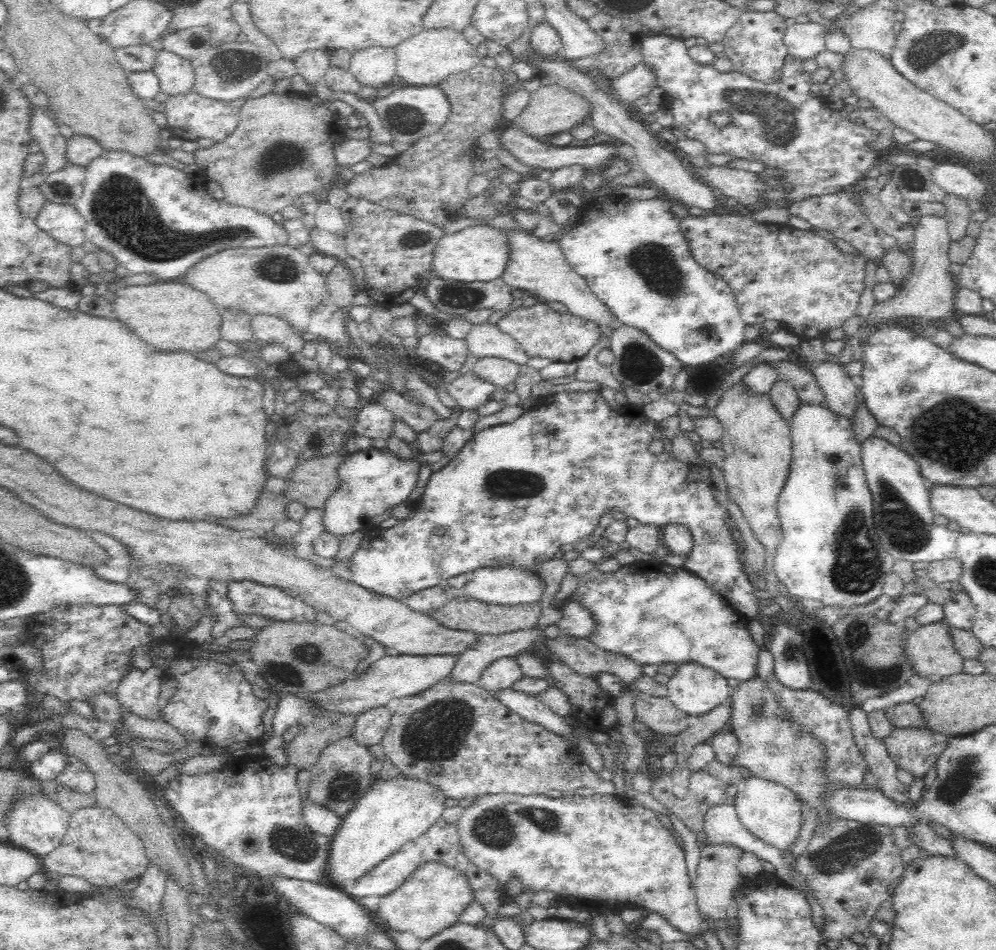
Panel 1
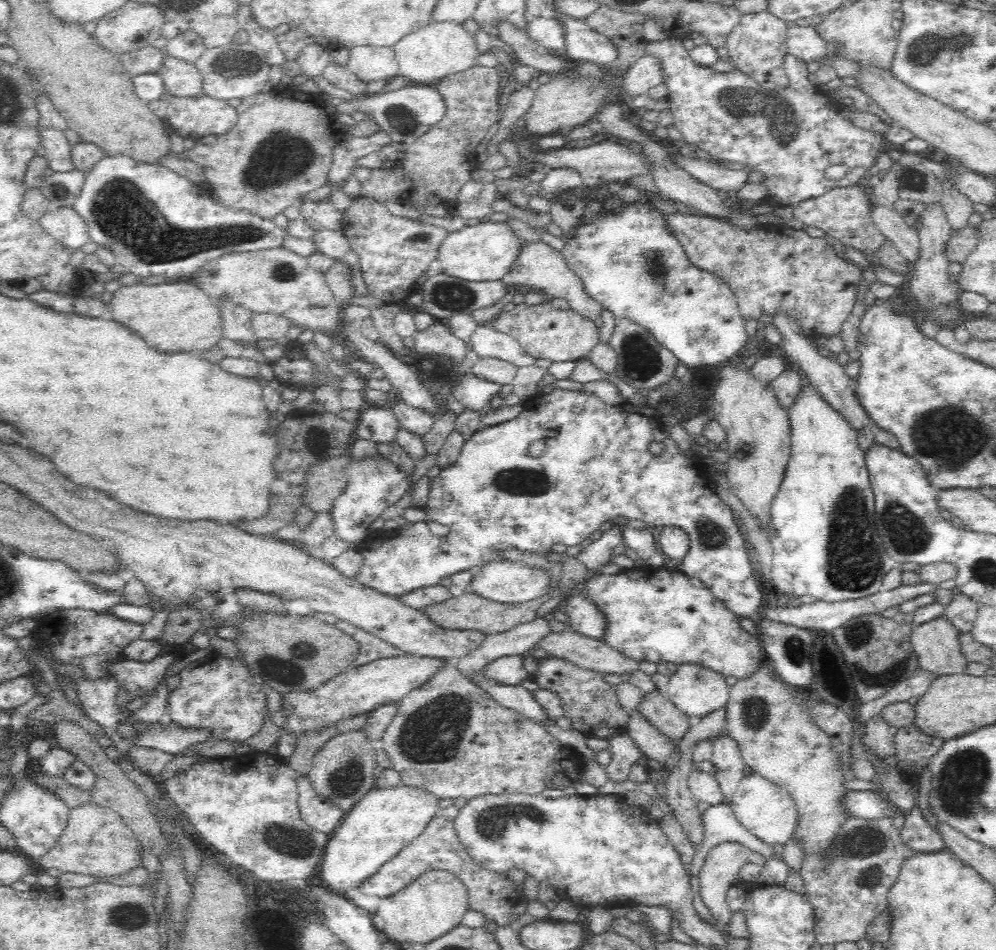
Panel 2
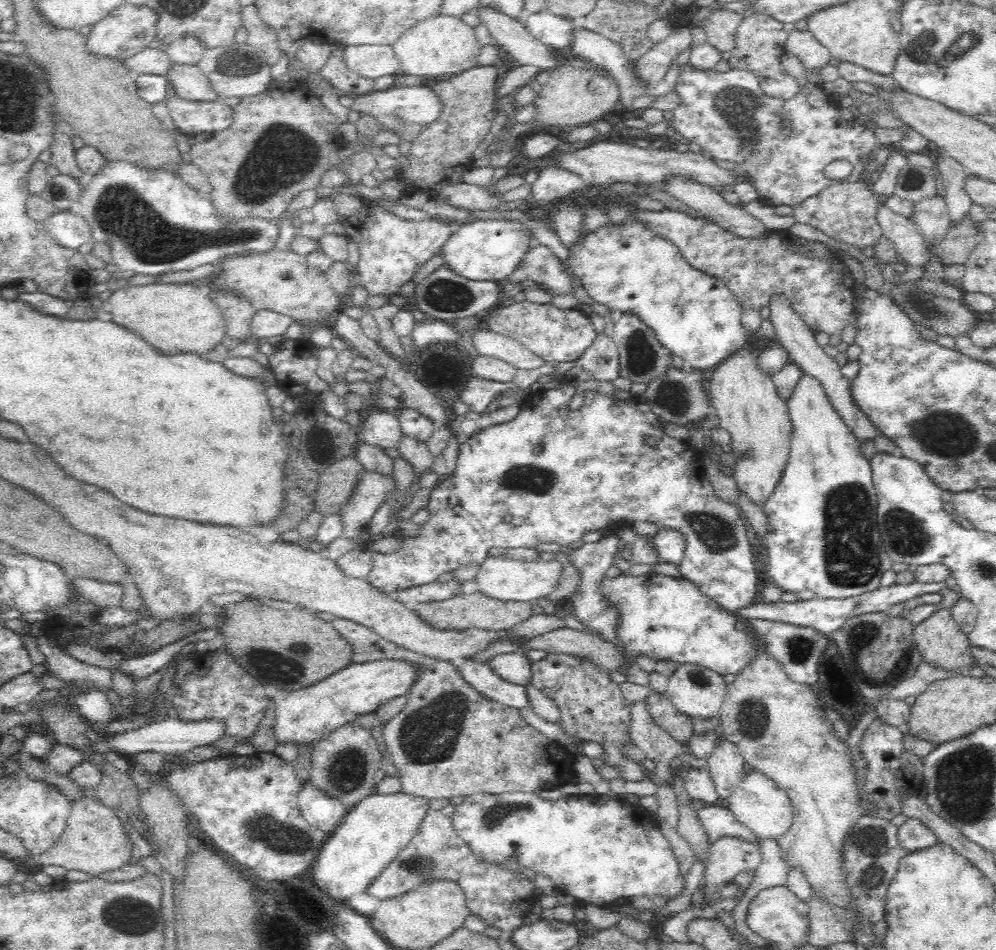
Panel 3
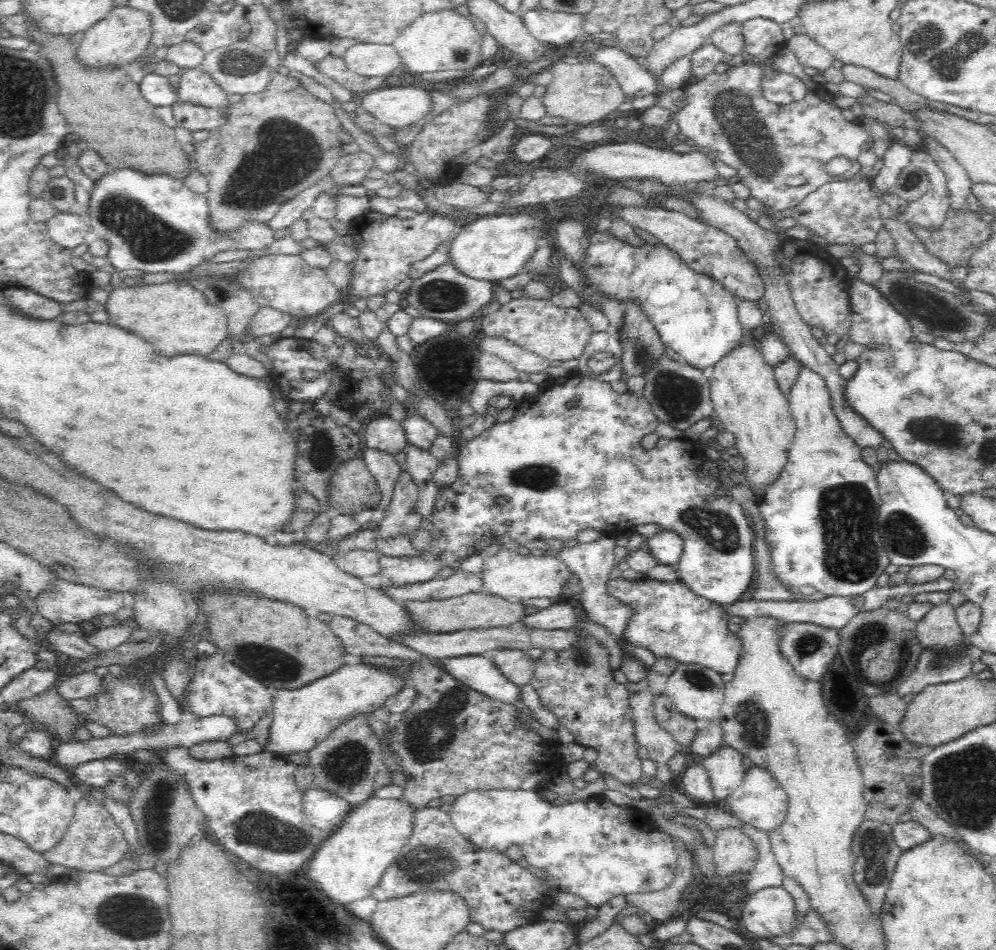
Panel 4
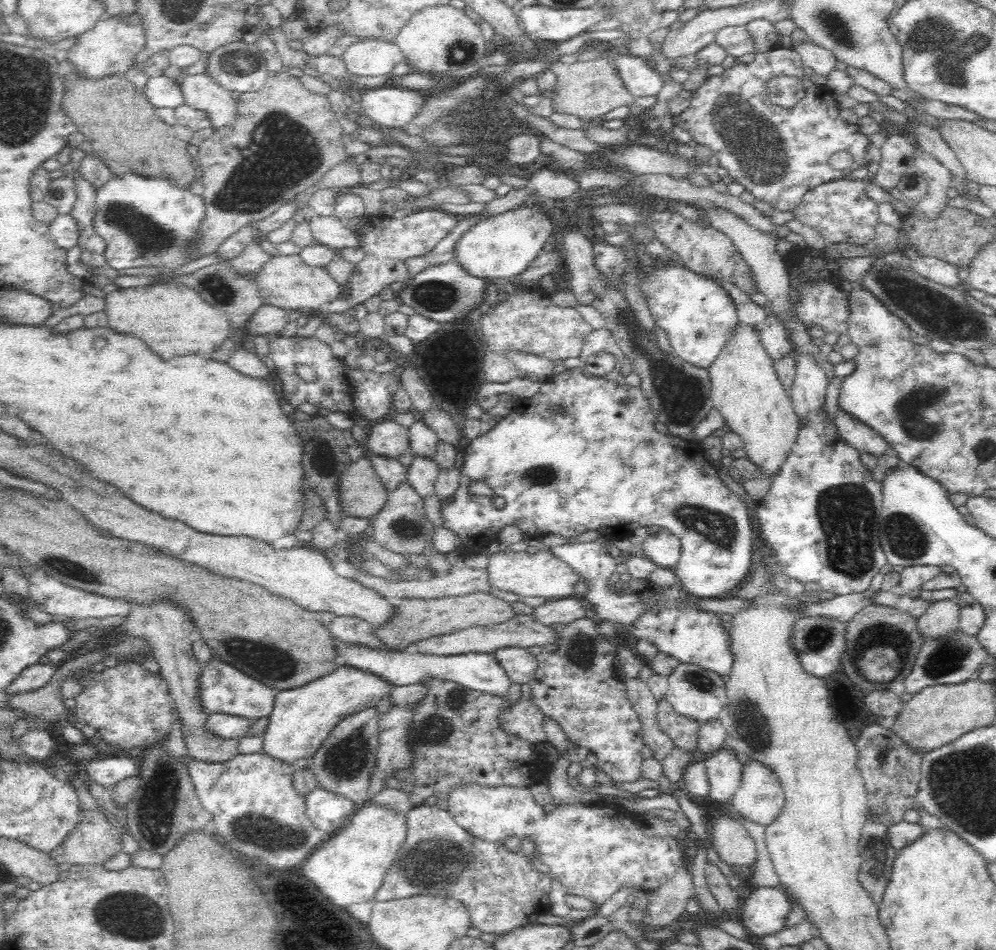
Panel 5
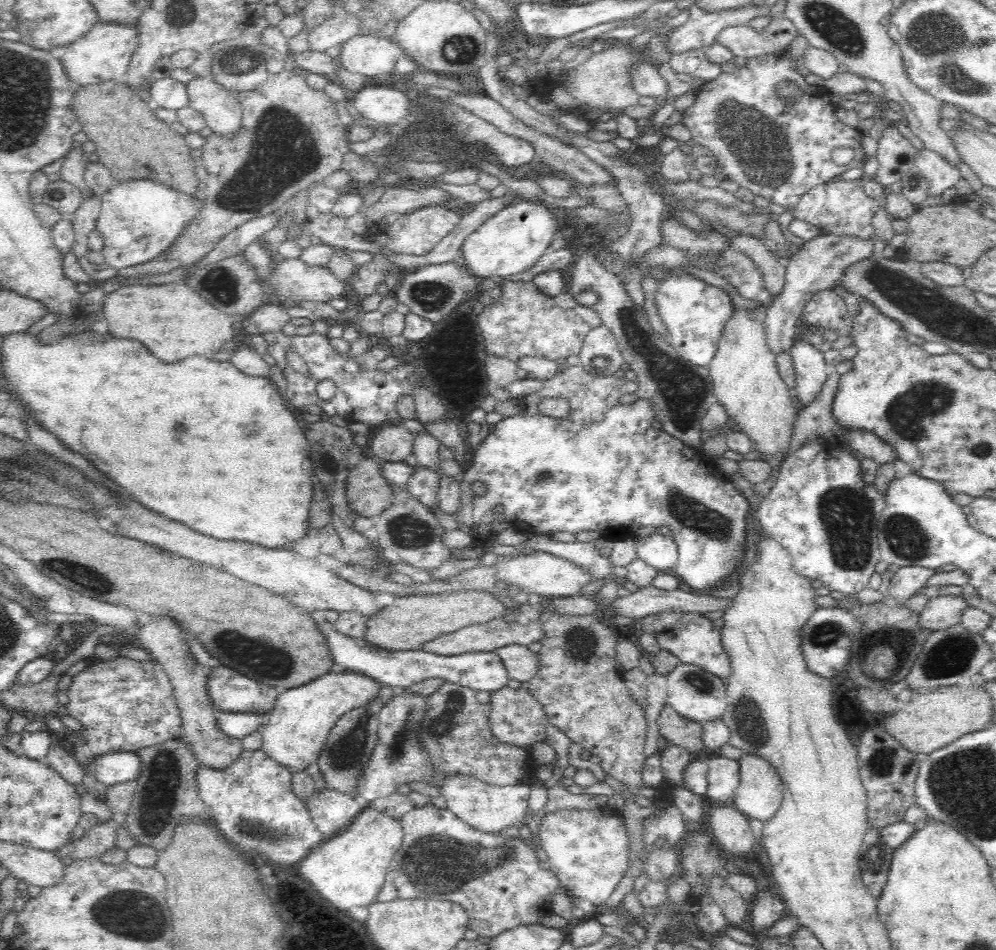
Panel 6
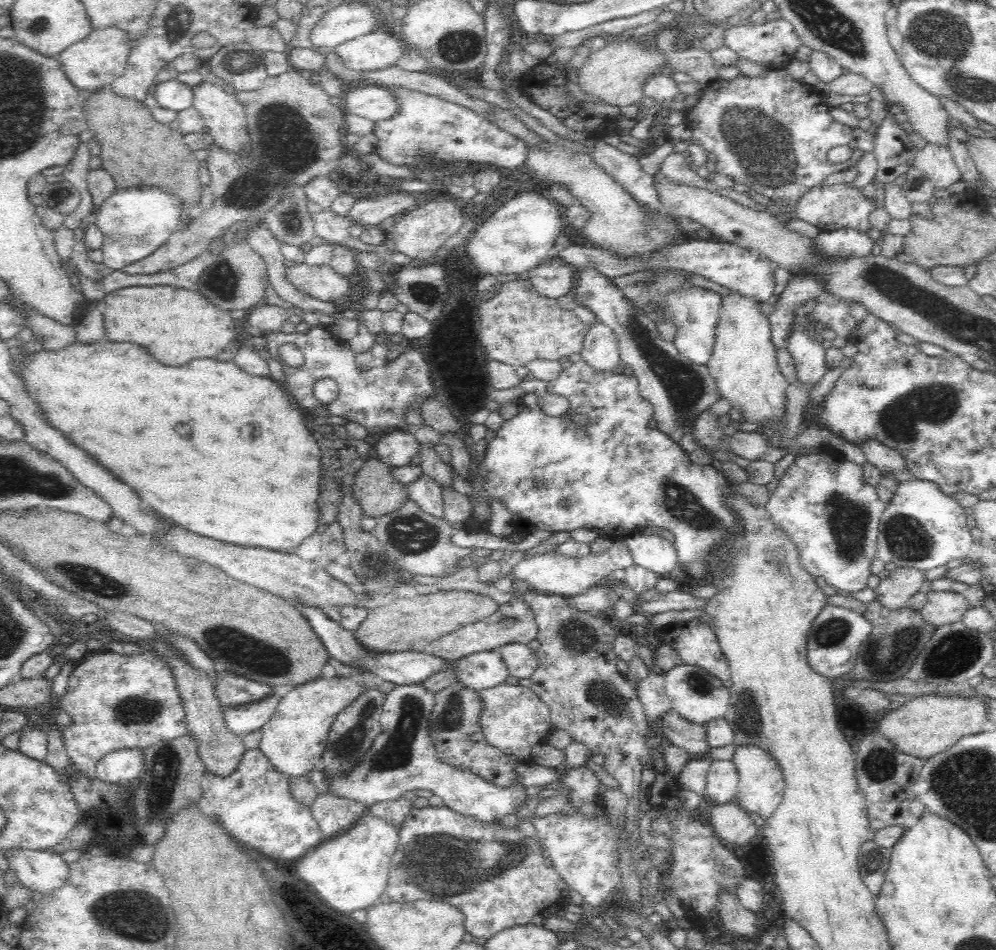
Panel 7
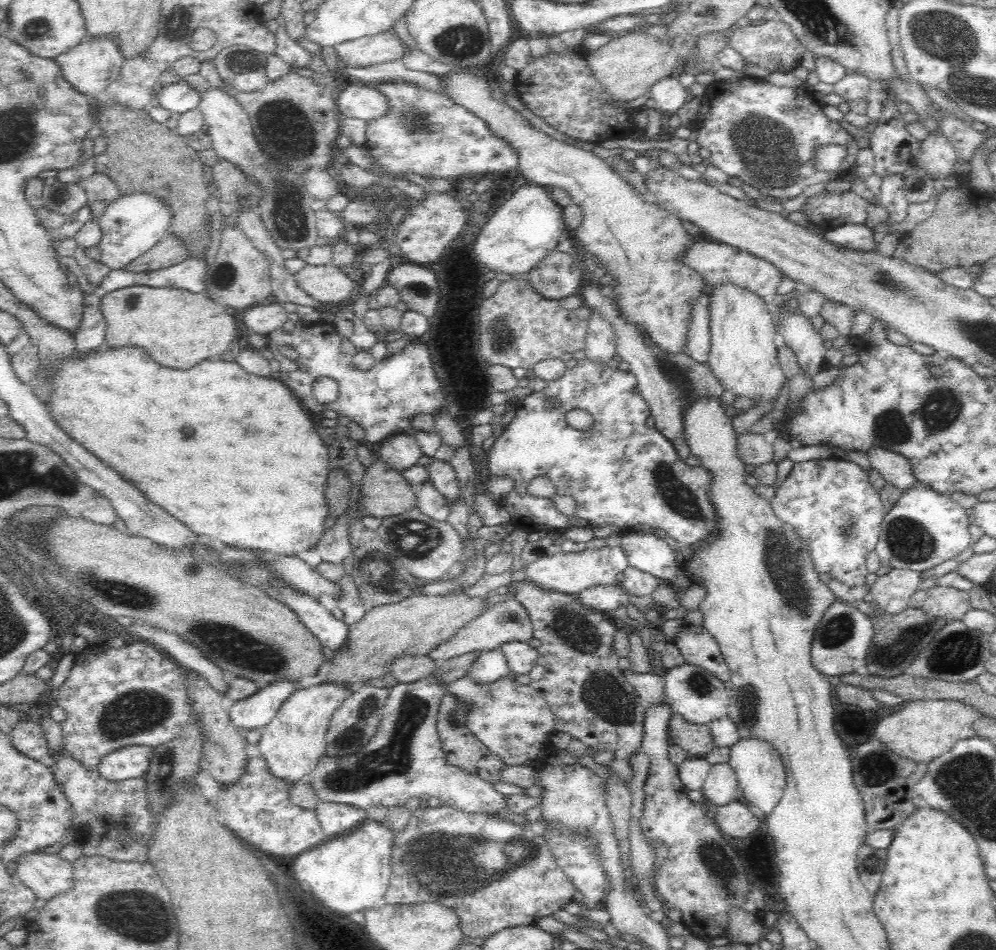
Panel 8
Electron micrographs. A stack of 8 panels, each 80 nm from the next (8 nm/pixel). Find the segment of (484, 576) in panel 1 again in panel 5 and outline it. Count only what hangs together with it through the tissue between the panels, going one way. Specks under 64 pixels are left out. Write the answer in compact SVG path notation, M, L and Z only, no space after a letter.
M542 548L536 554L528 553L526 550L500 549L488 558L485 569L490 588L500 590L500 592L518 594L522 599L538 596L538 598L546 598L548 601L555 601L572 597L574 596L574 585L579 581L574 570L546 548Z

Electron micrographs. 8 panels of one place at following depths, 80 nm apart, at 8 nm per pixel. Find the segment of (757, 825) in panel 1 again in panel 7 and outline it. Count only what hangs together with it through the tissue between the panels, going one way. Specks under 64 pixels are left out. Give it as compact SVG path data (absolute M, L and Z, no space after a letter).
M756 745L738 747L733 761L739 775L739 784L734 802L740 805L748 814L758 814L764 820L768 820L782 802L785 790L783 775L778 763L766 753L766 750L760 749Z

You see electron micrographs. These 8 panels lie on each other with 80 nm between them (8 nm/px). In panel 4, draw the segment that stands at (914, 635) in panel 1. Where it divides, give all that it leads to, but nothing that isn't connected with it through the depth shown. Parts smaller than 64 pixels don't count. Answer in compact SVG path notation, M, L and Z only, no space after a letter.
M942 603L933 606L914 630L923 651L956 660L962 652L968 650L966 636L960 630L954 614L955 608Z

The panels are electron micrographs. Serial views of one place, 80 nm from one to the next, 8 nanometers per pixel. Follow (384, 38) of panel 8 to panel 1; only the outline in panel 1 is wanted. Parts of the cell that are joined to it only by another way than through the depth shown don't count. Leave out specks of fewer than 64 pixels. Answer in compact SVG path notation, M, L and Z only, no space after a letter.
M369 48L355 52L348 71L358 84L370 88L382 88L396 83L396 54L393 48Z

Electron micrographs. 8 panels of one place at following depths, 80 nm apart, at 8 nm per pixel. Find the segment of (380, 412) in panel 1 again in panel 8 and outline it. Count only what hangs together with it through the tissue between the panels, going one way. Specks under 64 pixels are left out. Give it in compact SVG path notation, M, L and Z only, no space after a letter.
M398 432L394 436L382 440L376 447L380 449L378 450L380 460L397 471L416 465L418 458L424 455L412 432L407 434Z

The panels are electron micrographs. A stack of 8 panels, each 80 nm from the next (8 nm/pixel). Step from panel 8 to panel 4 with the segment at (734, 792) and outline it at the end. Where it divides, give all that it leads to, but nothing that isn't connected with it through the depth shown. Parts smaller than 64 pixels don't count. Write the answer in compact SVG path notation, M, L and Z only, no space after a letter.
M723 745L720 746L714 754L701 760L701 763L708 771L716 800L726 800L726 798L728 798L730 794L733 794L738 789L738 786L743 782L746 771L744 770L744 766L742 766L742 759L743 756L738 752L738 750L731 746Z

